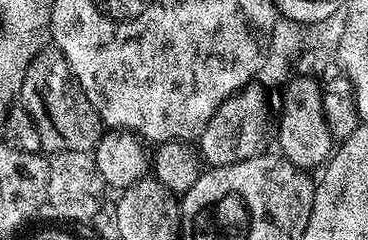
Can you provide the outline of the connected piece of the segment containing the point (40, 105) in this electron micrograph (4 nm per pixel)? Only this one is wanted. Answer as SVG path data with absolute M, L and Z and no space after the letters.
M48 47L37 54L27 68L18 100L23 109L29 111L29 115L33 115L33 123L37 123L44 154L65 151L91 153L103 138L105 132L103 120L76 83L69 63L59 49Z

